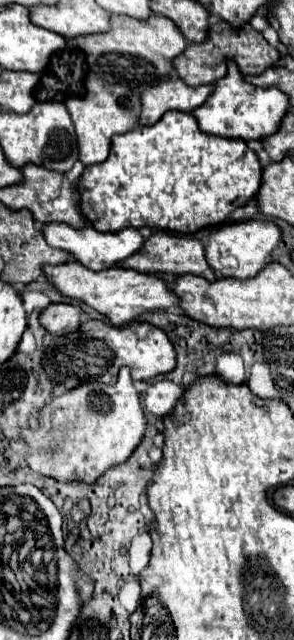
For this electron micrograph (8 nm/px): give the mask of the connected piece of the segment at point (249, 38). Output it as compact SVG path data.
M211 19L211 31L207 41L189 43L183 55L179 55L179 59L175 59L173 63L179 77L189 85L197 87L197 85L209 85L223 79L223 75L227 75L227 59L235 59L235 63L239 65L239 69L243 69L245 75L259 75L267 67L267 61L269 61L267 53L269 53L267 41L259 31L251 29L249 23L243 23L243 27L235 29L223 19Z

